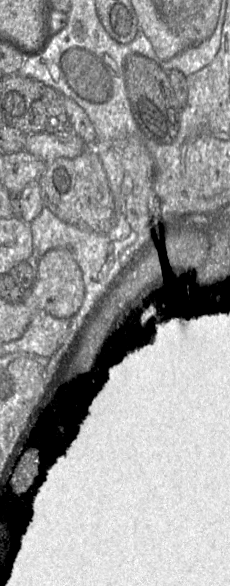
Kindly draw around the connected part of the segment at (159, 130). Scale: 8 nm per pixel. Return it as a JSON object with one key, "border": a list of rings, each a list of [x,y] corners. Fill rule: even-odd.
{"border":[[[134,53],[125,60],[125,81],[133,116],[145,137],[159,144],[172,144],[179,131],[183,106],[176,97],[168,73],[154,60]]]}

